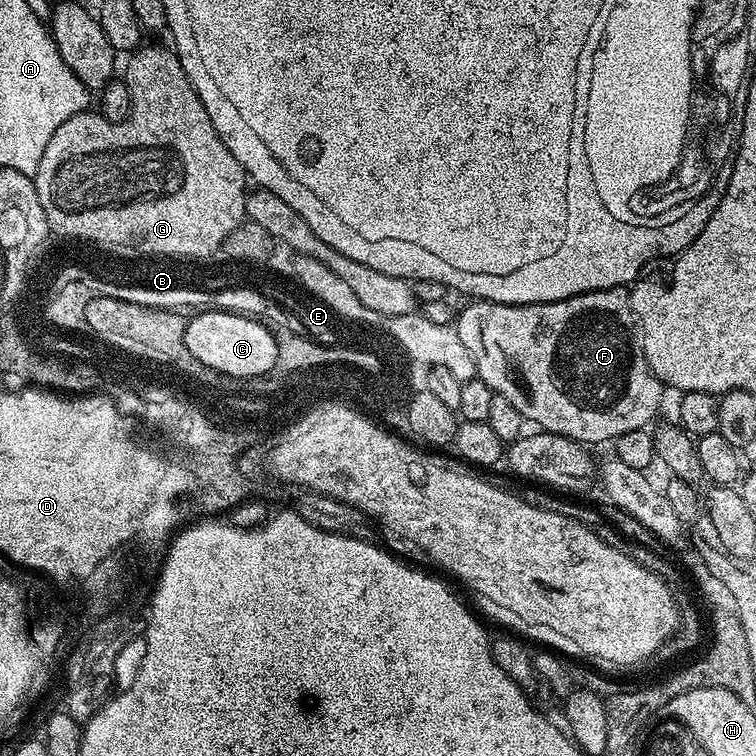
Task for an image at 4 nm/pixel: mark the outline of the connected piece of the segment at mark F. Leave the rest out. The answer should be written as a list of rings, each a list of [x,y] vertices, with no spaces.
[[[619,287],[607,288],[601,292],[587,292],[581,296],[566,298],[549,304],[496,304],[492,300],[476,300],[475,302],[468,302],[464,309],[462,307],[459,309],[454,327],[458,338],[462,338],[462,346],[466,346],[470,358],[474,358],[478,379],[484,382],[486,386],[493,390],[499,389],[500,368],[520,376],[520,393],[515,393],[514,399],[516,408],[524,415],[525,421],[532,423],[533,420],[536,423],[533,425],[537,429],[553,432],[568,440],[576,440],[585,446],[593,446],[592,444],[604,444],[607,440],[608,443],[614,442],[622,434],[630,434],[630,430],[648,428],[651,425],[651,420],[656,416],[656,411],[660,408],[660,403],[664,400],[665,385],[661,384],[660,379],[650,370],[650,366],[644,357],[644,350],[640,347],[637,333],[630,323],[632,319],[632,301],[629,293],[623,287]]]

